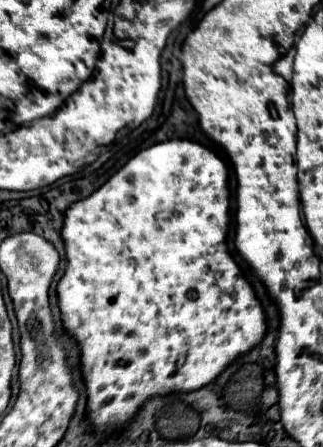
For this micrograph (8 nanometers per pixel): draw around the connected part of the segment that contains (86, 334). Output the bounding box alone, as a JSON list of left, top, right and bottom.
[57,141,265,431]

